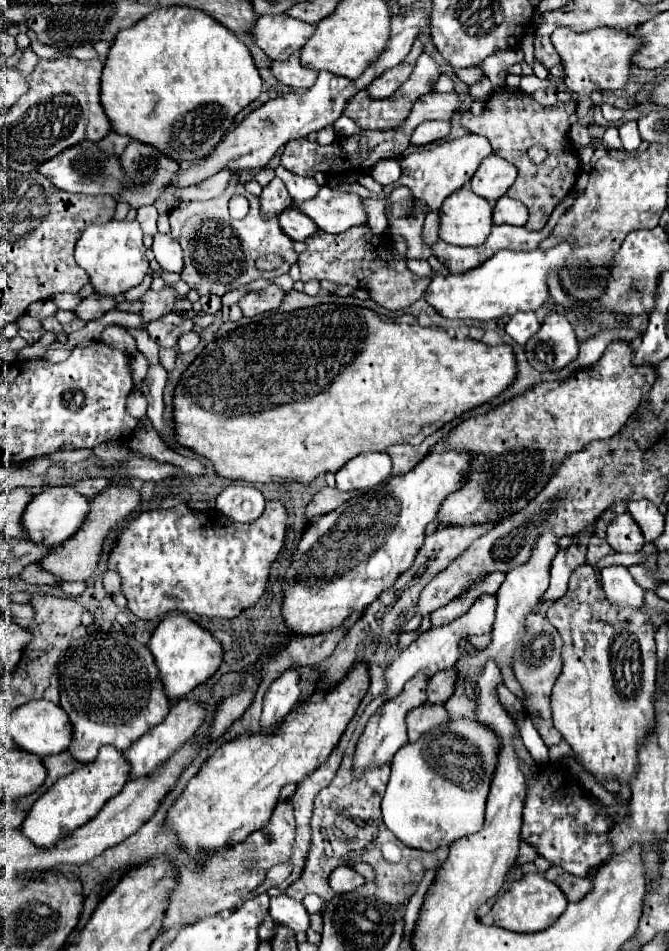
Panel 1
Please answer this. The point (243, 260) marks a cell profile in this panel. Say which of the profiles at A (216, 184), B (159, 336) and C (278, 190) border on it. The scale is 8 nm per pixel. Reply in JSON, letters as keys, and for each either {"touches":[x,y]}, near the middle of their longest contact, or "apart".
{"A":{"touches":[211,197]},"B":"apart","C":{"touches":[260,212]}}

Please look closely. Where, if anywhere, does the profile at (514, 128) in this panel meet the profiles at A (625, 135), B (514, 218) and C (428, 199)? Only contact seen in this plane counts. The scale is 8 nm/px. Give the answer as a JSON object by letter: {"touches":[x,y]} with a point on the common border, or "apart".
{"A":"apart","B":{"touches":[523,204]},"C":{"touches":[484,137]}}

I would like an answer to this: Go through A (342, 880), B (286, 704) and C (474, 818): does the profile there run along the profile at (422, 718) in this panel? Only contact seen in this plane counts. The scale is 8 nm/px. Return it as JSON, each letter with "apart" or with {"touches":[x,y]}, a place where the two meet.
{"A":"apart","B":"apart","C":{"touches":[427,732]}}

